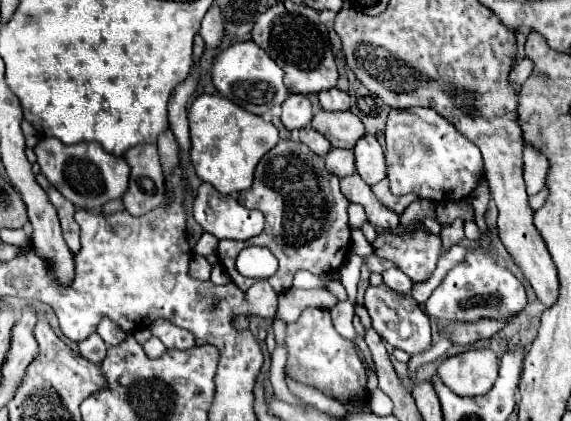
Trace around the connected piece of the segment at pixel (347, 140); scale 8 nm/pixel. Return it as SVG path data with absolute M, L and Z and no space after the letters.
M322 107L316 109L312 117L312 127L322 133L332 143L332 147L342 149L352 149L356 141L366 133L364 123L352 111L326 113L326 109Z

